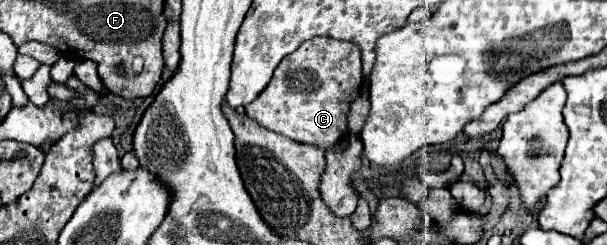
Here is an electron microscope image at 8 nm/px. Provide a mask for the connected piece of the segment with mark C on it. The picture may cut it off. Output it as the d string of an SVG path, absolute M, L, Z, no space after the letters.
M315 37L297 51L289 53L275 69L269 87L245 107L247 115L263 127L281 133L293 141L319 149L329 149L347 137L347 111L351 101L361 93L361 49L351 41Z

